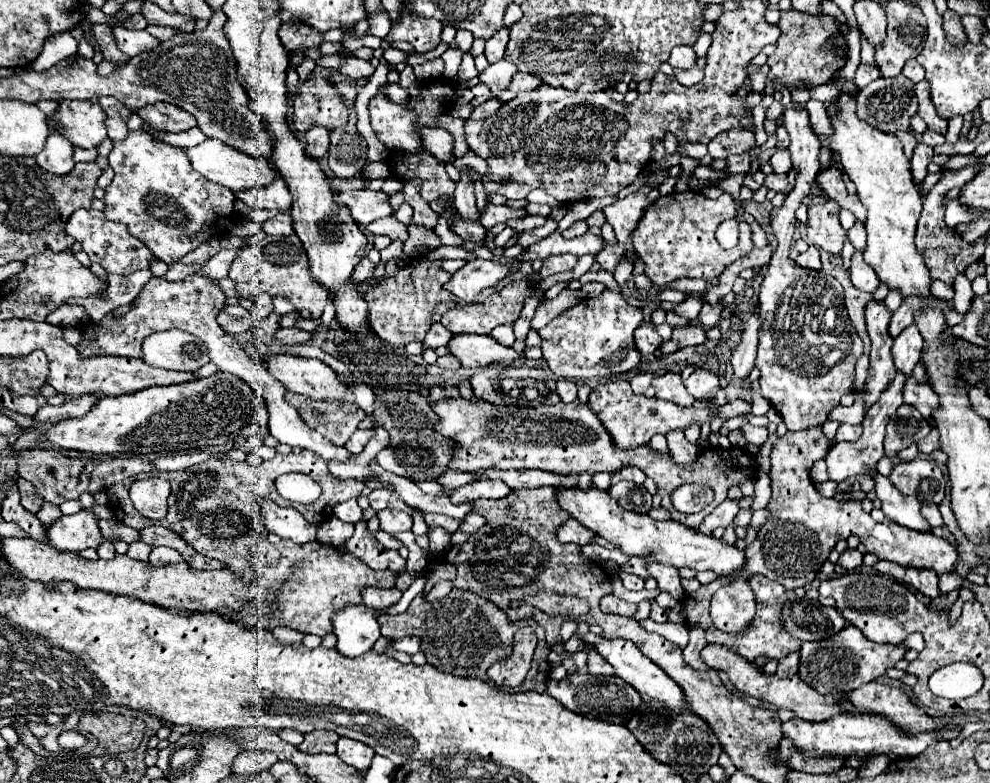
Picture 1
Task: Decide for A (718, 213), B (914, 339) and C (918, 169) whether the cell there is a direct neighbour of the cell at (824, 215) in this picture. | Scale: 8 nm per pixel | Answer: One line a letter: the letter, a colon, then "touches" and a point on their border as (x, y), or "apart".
A: apart
B: apart
C: apart

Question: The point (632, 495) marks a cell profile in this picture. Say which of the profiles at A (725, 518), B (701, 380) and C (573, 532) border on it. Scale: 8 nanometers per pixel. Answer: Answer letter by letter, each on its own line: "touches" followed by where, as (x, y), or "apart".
A: apart
B: apart
C: apart

